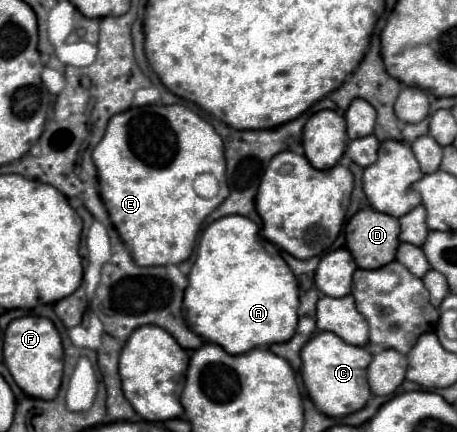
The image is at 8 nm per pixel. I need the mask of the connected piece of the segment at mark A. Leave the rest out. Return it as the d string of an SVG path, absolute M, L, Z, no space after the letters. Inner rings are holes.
M223 216L211 222L199 240L197 258L189 272L189 286L185 288L183 314L189 328L203 340L219 344L229 354L243 354L253 348L269 346L275 342L287 342L297 328L297 280L279 250L259 234L253 220L245 216Z

